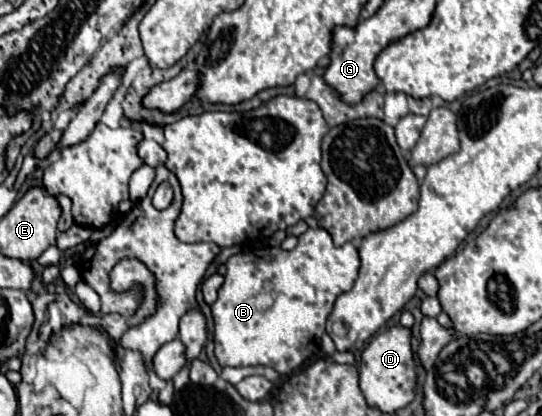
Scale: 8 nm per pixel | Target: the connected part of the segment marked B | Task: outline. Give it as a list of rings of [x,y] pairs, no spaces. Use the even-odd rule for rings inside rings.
[[[317,227],[307,229],[303,235],[299,235],[299,243],[291,251],[283,251],[281,247],[265,247],[249,253],[237,253],[227,259],[225,267],[225,281],[219,287],[217,301],[211,305],[211,315],[215,321],[215,357],[219,365],[265,365],[285,377],[307,363],[319,351],[329,311],[333,309],[337,295],[353,287],[359,271],[359,259],[357,247],[353,243],[335,247],[331,235],[325,229]]]

